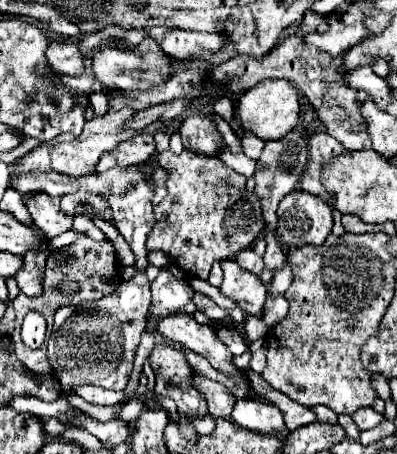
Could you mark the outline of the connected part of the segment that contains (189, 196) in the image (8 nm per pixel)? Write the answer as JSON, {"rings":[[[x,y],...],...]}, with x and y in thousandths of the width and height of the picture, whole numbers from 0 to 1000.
{"rings":[[[413,333],[403,337],[403,363],[428,381],[423,430],[388,456],[393,496],[368,540],[378,553],[413,553],[474,606],[524,615],[544,570],[589,570],[605,548],[630,544],[655,518],[665,500],[655,443],[620,421],[620,390],[544,346],[509,350],[484,333],[458,333],[453,341]]]}

